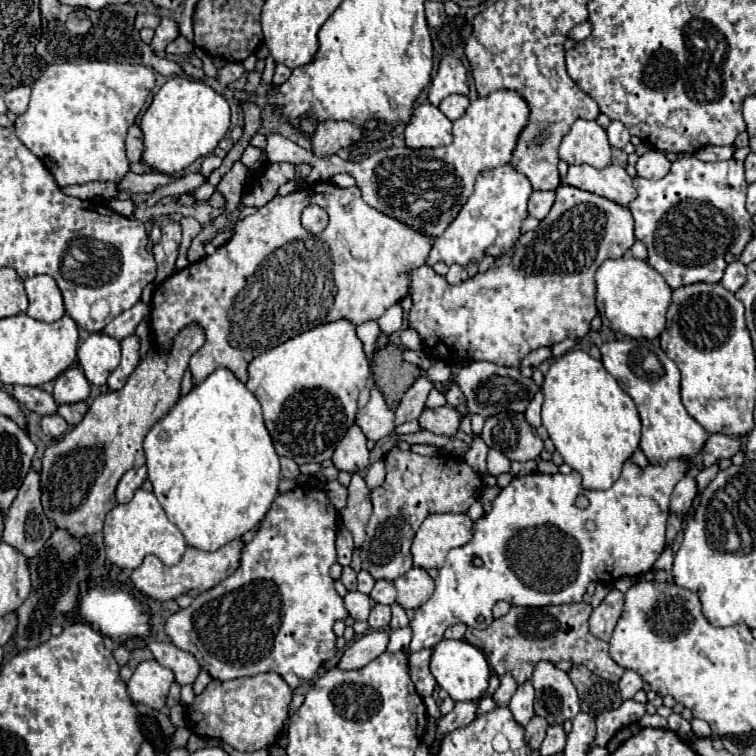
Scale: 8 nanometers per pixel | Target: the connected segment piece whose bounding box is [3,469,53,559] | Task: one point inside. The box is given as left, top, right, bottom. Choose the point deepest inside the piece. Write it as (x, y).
(27, 528)

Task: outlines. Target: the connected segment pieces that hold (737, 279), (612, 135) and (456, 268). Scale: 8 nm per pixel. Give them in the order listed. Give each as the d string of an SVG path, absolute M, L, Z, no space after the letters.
M733 261L725 269L721 285L735 293L735 291L739 291L745 285L745 281L747 281L747 267L743 263L739 263L739 261Z
M611 121L611 125L607 127L607 135L609 135L611 147L619 147L619 149L623 149L631 139L629 131L625 129L625 125L621 121Z
M454 263L449 267L449 271L446 275L447 281L452 285L458 285L468 277L468 273L465 267Z

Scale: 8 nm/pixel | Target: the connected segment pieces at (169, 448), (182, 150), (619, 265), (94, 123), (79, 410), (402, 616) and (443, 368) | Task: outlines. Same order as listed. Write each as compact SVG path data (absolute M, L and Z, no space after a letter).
M225 367L215 369L205 381L179 397L175 407L153 425L145 437L145 457L153 493L169 521L181 529L191 547L203 551L217 551L251 531L267 515L281 480L279 455L265 427L261 403Z
M175 75L157 91L157 95L153 97L153 103L149 105L149 109L141 117L139 127L143 129L143 135L145 135L143 161L159 173L167 173L167 175L181 173L193 161L211 155L213 149L217 147L217 143L229 131L229 125L231 125L231 107L223 95L219 95L213 87L205 85L199 79L193 79L187 75Z
M631 255L607 259L597 269L595 281L597 309L603 319L603 325L635 339L655 339L661 335L661 331L665 329L665 313L671 303L671 287L665 283L661 273L647 265L647 261L635 259Z
M53 63L33 83L29 107L15 121L15 133L19 141L37 157L49 157L55 163L51 169L59 187L83 185L91 181L119 183L129 173L129 159L125 153L125 137L129 127L135 123L149 87L155 87L155 75L151 67L127 65L127 63Z
M81 401L81 403L71 403L71 405L59 405L59 411L57 411L65 421L67 421L67 425L77 425L81 419L83 419L83 415L87 413L87 405Z
M393 603L391 605L391 611L393 611L393 615L391 615L391 629L399 629L399 627L407 627L409 625L409 619L407 619L407 613L405 613L405 609L401 607L401 605L397 605L397 603Z
M439 360L426 371L423 371L423 375L433 382L447 383L451 379L451 369L445 361Z

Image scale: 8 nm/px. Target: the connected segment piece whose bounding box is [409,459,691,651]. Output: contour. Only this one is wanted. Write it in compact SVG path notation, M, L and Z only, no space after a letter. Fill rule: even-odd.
M631 459L625 461L623 465L623 473L621 477L611 485L611 489L607 491L595 491L595 489L585 489L581 485L581 475L577 471L569 473L569 475L563 475L563 473L555 473L555 475L543 475L543 473L529 473L529 475L523 475L523 477L515 477L505 489L501 489L501 493L497 495L497 499L493 501L493 507L491 507L491 513L485 515L485 519L477 519L475 525L473 525L473 539L463 545L463 547L457 547L457 549L451 549L447 559L445 559L445 565L439 569L439 577L435 579L435 593L431 595L431 599L421 605L417 611L415 611L415 617L411 619L411 629L413 629L413 639L411 639L411 645L409 649L411 651L419 651L419 649L431 649L435 647L441 639L443 639L443 633L449 625L455 625L455 623L465 623L467 627L475 627L475 629L485 629L491 625L491 609L497 601L507 601L511 605L521 605L521 607L545 607L545 605L563 605L563 603L579 603L583 599L583 593L587 589L587 583L589 581L599 581L599 583L613 583L617 581L619 577L623 575L629 575L629 577L639 577L639 575L645 575L645 573L651 573L653 571L653 565L655 561L659 559L663 547L665 547L665 523L667 523L667 517L669 517L669 497L673 493L673 487L677 485L679 479L683 479L683 475L689 471L689 461L687 459L671 459L667 465L647 465L645 469L641 469L637 463L633 463ZM583 493L587 499L589 499L589 507L587 509L577 509L575 507L575 499L577 495ZM473 557L481 557L483 559L483 567L473 567ZM483 615L483 623L477 623L477 617Z

